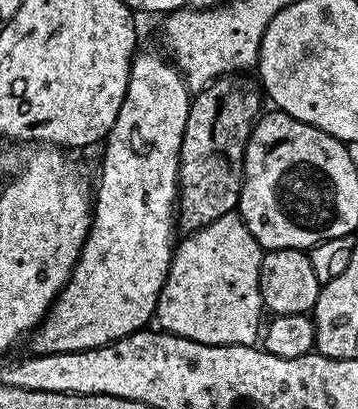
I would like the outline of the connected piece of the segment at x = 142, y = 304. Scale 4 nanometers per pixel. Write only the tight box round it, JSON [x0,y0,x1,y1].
[29,52,192,354]

